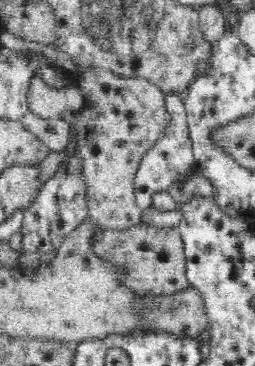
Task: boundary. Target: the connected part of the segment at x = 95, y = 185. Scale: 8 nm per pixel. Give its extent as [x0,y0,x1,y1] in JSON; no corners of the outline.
[27,68,171,231]

